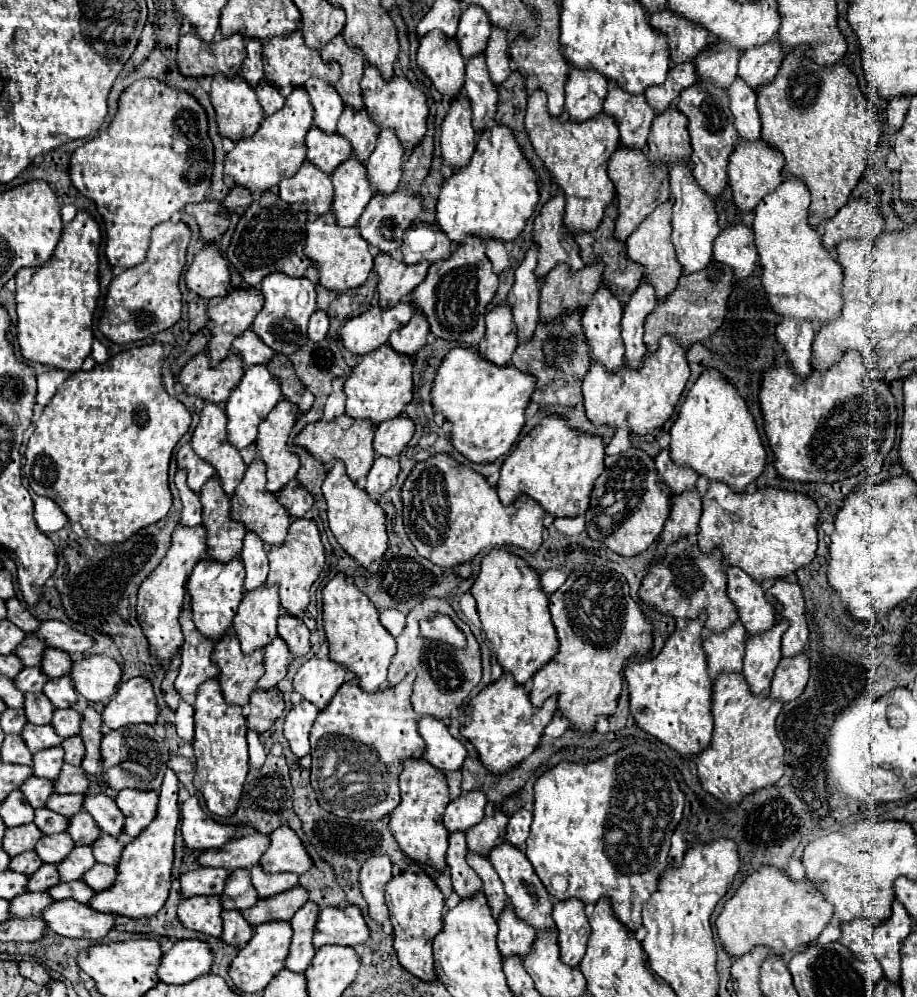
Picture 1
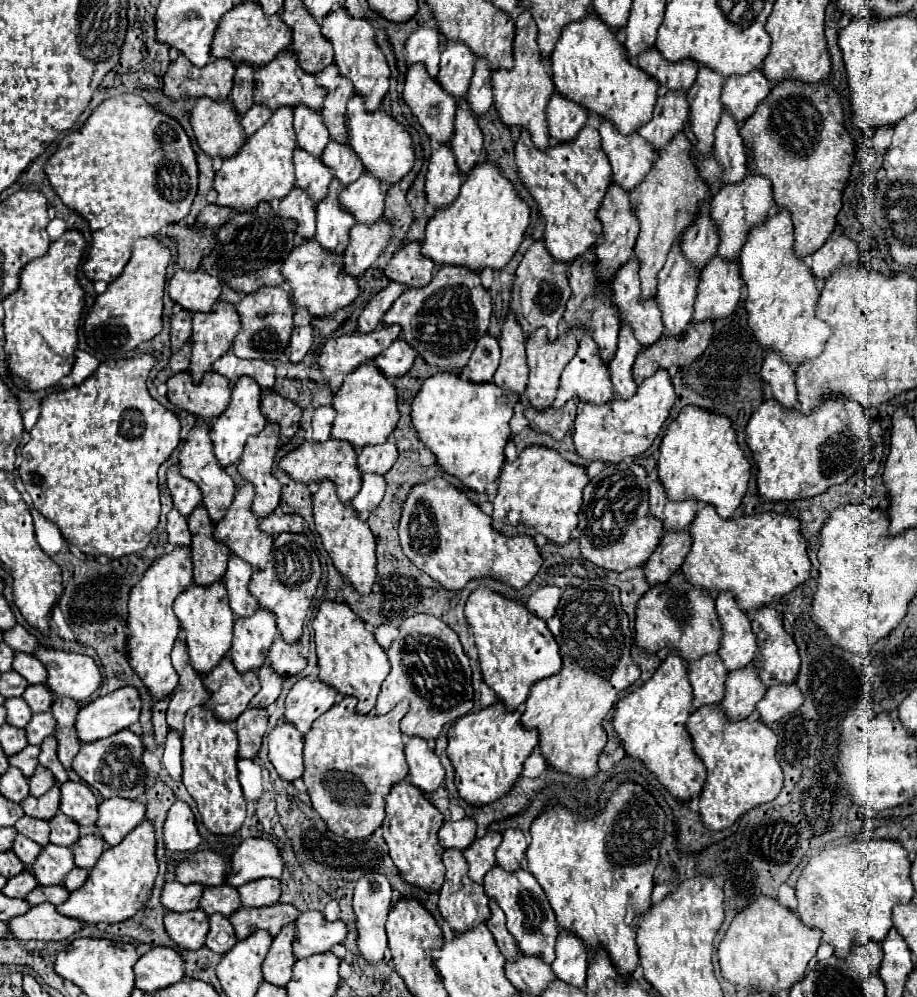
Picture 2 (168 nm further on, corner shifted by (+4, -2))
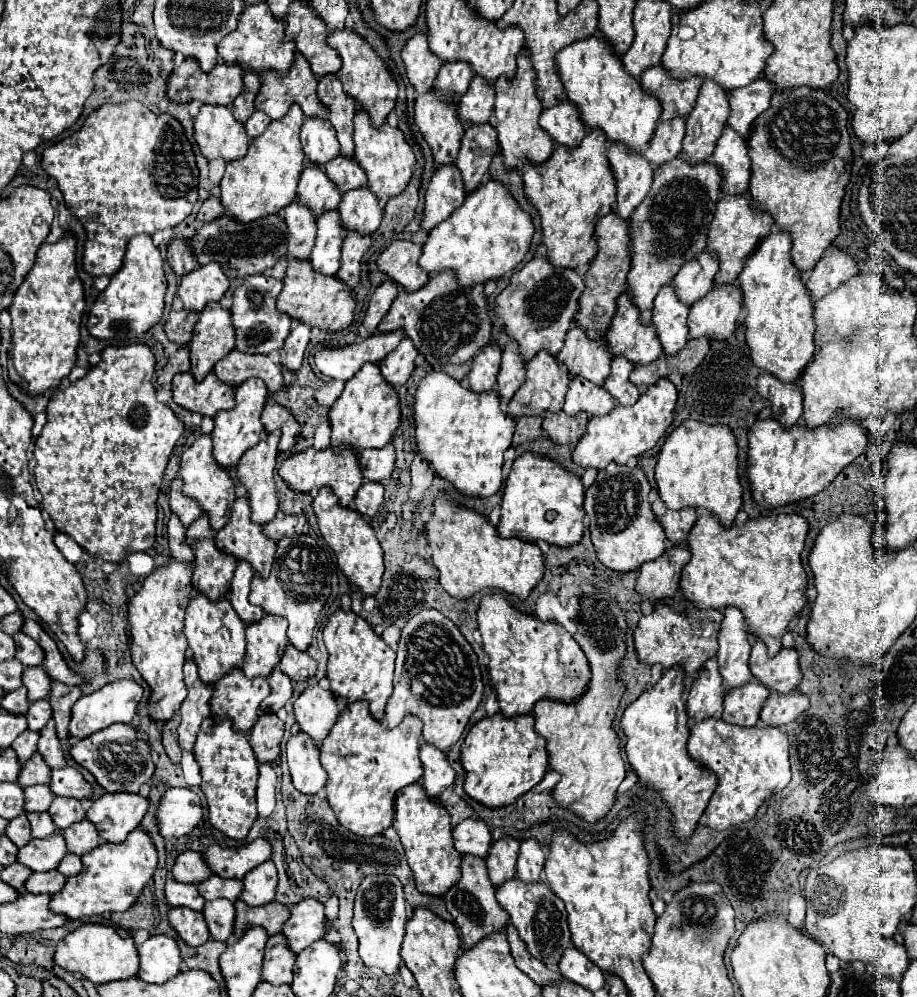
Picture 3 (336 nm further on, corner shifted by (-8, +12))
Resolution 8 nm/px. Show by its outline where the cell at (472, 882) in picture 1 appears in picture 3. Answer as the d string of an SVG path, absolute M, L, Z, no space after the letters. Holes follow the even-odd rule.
M463 858L461 870L463 870L461 880L443 896L443 900L445 900L447 910L453 916L455 926L461 932L465 948L473 948L483 938L491 936L493 932L503 932L509 924L509 914L505 914L505 910L501 910L501 906L495 898L495 890L487 878L487 868L485 868L483 858Z

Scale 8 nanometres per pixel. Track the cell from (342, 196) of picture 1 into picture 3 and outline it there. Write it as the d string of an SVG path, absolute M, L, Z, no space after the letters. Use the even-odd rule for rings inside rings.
M329 210L329 214L317 218L317 238L309 256L313 270L325 276L337 272L343 238L345 234L341 234L341 226L337 226L337 210Z

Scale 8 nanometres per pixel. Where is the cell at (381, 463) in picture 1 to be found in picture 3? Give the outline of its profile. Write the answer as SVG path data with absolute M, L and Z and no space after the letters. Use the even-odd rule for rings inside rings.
M363 482L363 486L357 490L355 496L355 510L363 516L363 518L373 518L379 512L379 506L383 502L383 484L379 482Z

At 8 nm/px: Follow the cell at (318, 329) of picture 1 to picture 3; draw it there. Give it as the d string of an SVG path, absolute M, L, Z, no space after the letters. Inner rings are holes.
M299 324L297 328L291 330L291 334L287 336L285 344L279 350L279 364L287 370L299 370L301 362L303 362L303 352L309 344L309 336L311 330L305 324Z

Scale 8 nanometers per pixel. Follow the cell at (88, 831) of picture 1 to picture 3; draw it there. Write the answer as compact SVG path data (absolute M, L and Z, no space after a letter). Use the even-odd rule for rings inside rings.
M55 796L49 808L49 816L53 820L53 824L63 830L65 826L71 826L73 822L81 822L85 818L85 810L81 806L79 800L75 798L61 798Z

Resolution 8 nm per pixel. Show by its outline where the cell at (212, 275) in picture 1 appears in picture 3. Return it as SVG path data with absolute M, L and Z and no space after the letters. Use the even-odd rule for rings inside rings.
M211 262L185 274L185 278L181 278L179 282L177 294L185 310L201 312L207 306L207 302L219 302L227 288L229 280L223 274L221 266L217 266L217 262Z

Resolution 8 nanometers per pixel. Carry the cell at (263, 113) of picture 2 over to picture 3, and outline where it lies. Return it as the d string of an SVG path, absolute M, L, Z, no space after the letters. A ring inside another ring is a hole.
M255 110L253 116L245 122L245 132L249 134L249 140L253 140L253 138L257 138L259 134L263 134L265 128L269 126L269 122L271 122L271 118L269 118L267 114L261 114L259 110Z

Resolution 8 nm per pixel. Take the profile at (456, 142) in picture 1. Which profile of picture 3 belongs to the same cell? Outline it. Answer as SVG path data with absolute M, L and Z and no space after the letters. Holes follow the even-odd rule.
M447 166L445 170L435 170L429 188L425 192L425 210L421 228L423 232L431 232L439 226L449 214L465 202L461 172L455 166Z

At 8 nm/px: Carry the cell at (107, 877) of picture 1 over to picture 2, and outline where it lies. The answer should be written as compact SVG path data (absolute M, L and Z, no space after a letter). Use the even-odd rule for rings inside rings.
M73 868L69 872L69 876L65 876L63 884L65 884L65 888L69 888L69 892L73 892L73 890L81 888L87 878L89 878L89 870L85 870L85 868Z

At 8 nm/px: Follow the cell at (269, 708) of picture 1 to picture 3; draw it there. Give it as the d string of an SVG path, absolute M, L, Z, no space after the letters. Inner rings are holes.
M263 714L257 720L257 726L249 734L251 748L257 756L259 762L275 762L281 752L281 740L283 740L283 730L285 724L275 716L275 714Z

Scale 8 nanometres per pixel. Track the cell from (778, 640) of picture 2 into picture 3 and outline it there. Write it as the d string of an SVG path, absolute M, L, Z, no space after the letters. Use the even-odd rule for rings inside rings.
M755 640L749 656L749 670L751 674L767 686L771 692L787 694L795 690L801 682L799 670L799 656L795 650L781 650L777 656L765 656L765 644Z

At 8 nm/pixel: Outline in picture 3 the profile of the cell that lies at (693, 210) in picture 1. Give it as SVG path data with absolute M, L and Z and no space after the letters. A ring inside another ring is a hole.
M663 286L655 298L651 322L657 330L657 338L663 346L665 356L675 356L681 346L687 344L687 314L689 310L685 310L685 306L673 298L673 290L669 290L669 286Z

